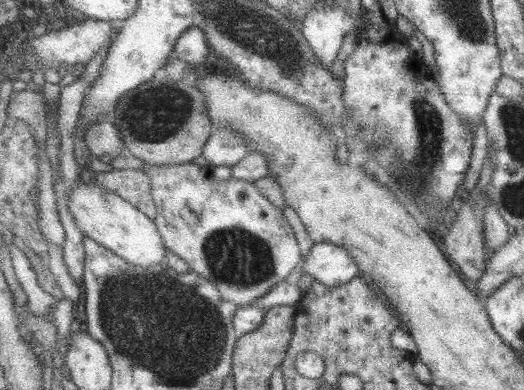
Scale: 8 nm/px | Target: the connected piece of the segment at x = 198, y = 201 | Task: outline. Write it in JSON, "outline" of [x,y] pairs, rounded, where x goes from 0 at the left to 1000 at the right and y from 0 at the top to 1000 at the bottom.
{"outline":[[[366,418],[290,423],[281,444],[288,451],[292,508],[303,531],[296,572],[319,636],[347,662],[365,692],[410,723],[429,767],[448,774],[456,787],[481,782],[489,767],[546,721],[573,685],[580,651],[569,626],[565,595],[546,564],[538,536],[527,533],[508,503],[500,503],[485,467],[443,454],[420,464],[408,456],[406,431],[403,421],[382,426]]]}

